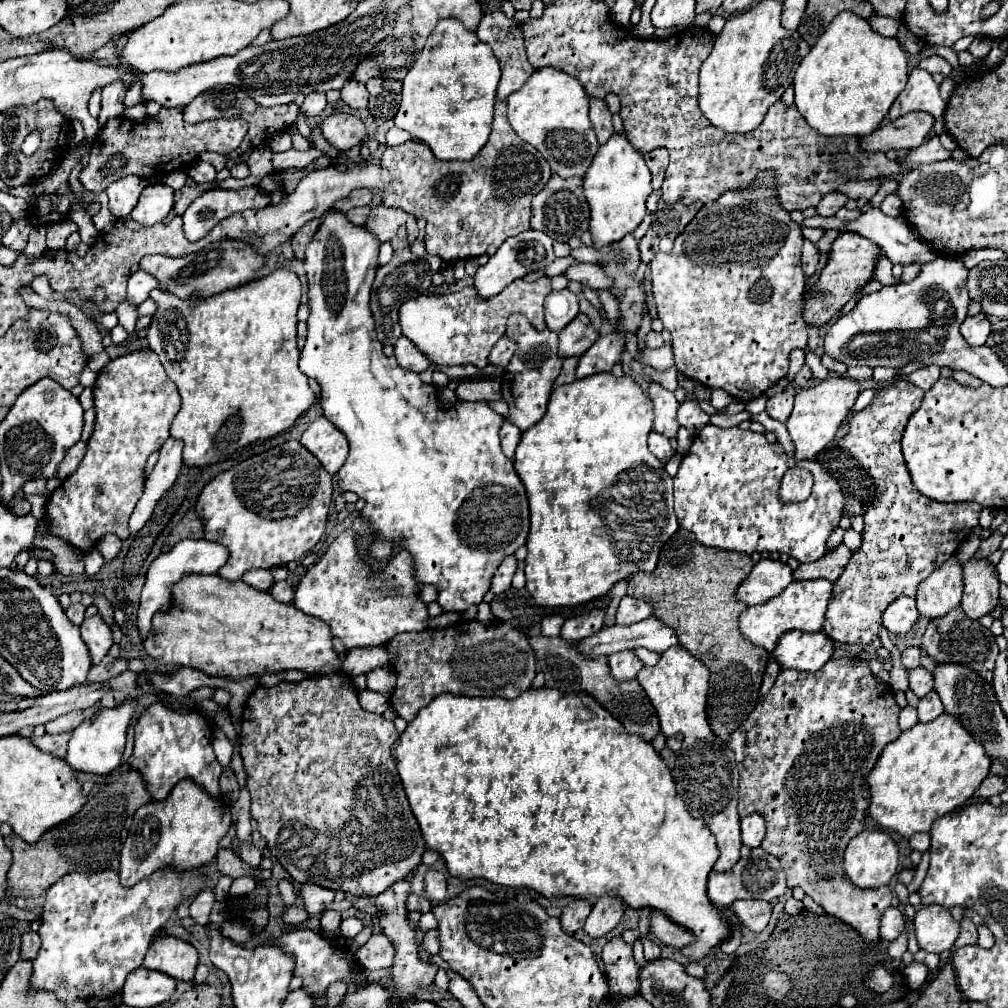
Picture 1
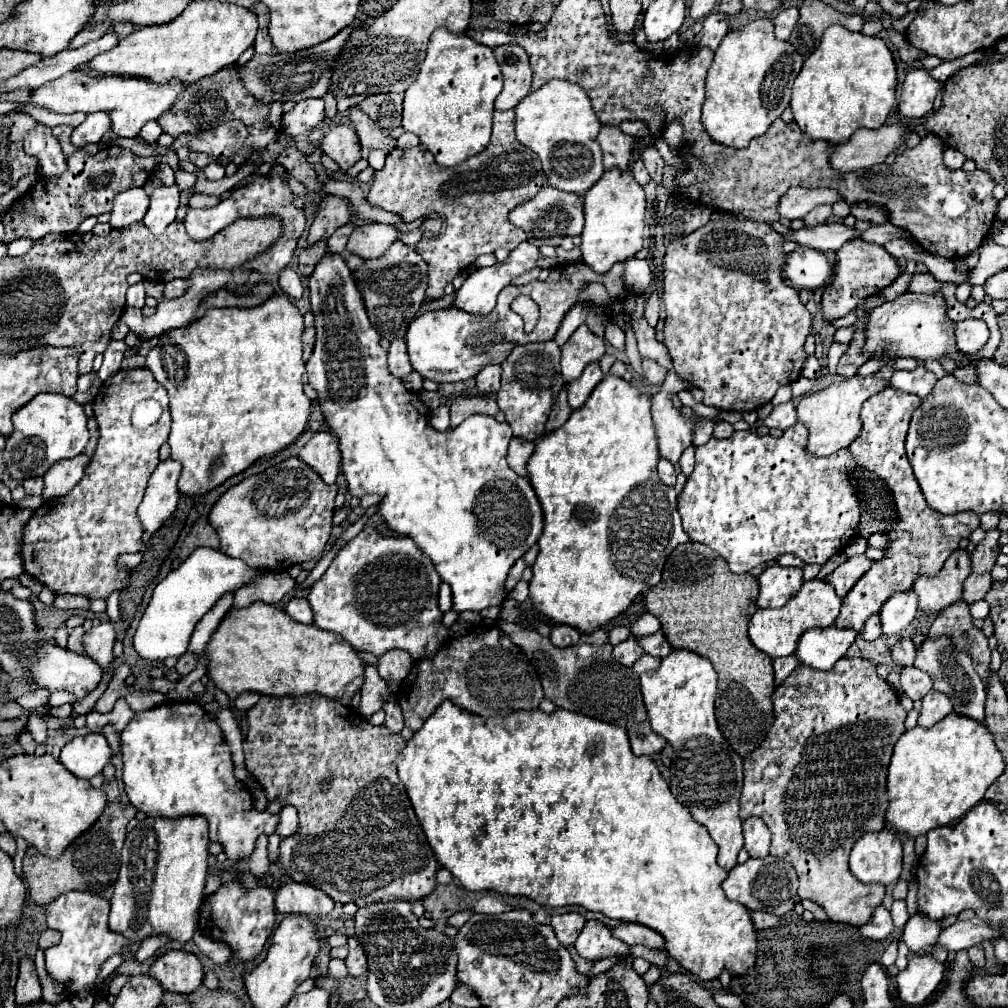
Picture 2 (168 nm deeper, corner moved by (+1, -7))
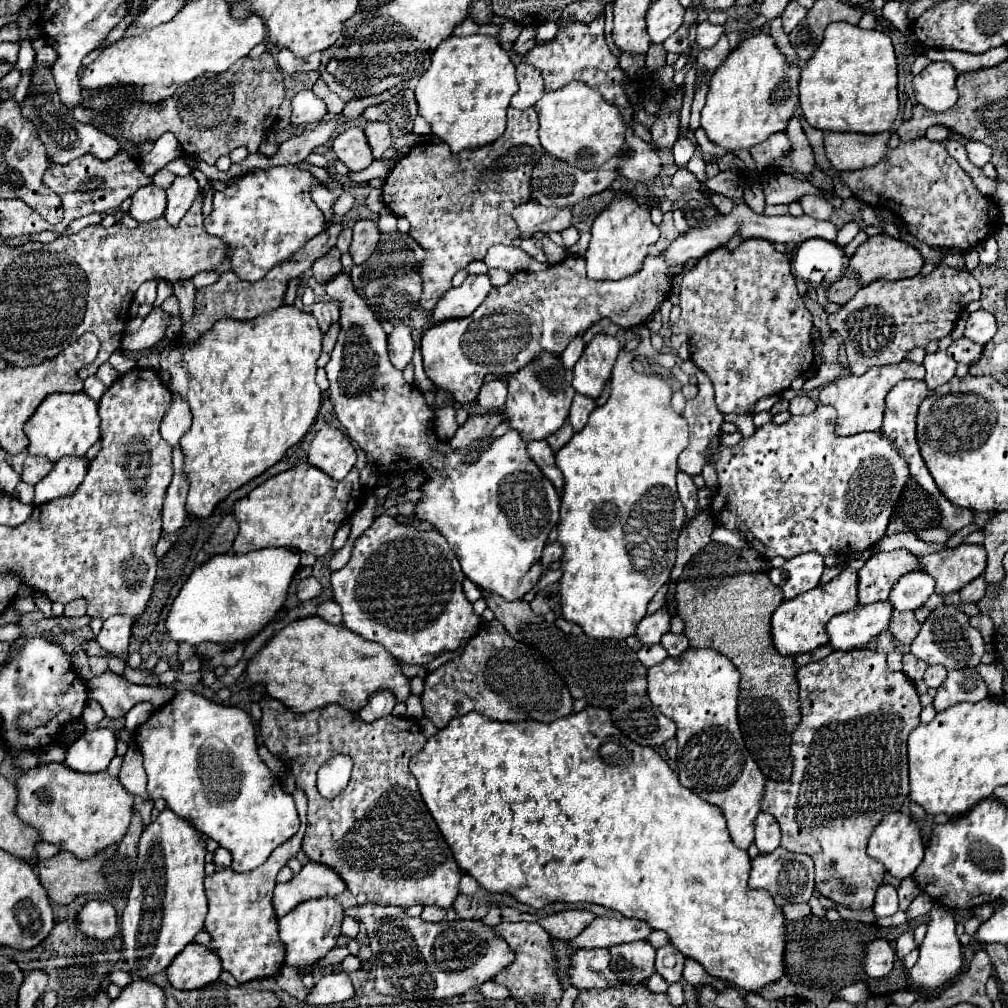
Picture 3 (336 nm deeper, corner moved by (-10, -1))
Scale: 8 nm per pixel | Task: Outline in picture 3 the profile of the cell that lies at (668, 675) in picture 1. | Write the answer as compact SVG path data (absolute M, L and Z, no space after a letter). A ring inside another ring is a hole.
M689 648L679 658L665 658L661 664L651 666L647 670L647 696L651 698L653 706L657 706L667 718L671 718L677 726L677 742L679 742L679 754L677 754L677 774L685 788L693 790L699 798L719 806L725 812L727 826L733 838L733 844L737 848L747 850L753 842L753 822L761 812L761 800L765 794L765 778L751 758L749 750L745 748L739 720L737 720L737 704L739 704L739 692L741 692L741 674L733 666L733 662L715 652L713 648Z

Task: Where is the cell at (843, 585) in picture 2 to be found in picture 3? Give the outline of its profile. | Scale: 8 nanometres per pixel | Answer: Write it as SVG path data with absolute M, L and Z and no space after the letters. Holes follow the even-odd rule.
M905 548L879 552L859 570L859 602L873 604L875 600L887 600L891 586L901 578L901 574L921 568L919 558Z

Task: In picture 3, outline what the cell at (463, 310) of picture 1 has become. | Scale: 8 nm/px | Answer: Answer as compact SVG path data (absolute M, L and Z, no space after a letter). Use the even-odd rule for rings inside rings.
M569 256L561 264L549 266L543 272L529 272L529 270L517 272L505 286L493 288L489 296L483 300L483 304L469 318L447 320L425 330L421 338L425 372L437 390L451 394L451 398L459 404L469 404L477 398L483 378L487 374L495 374L495 376L515 374L543 352L561 356L573 338L583 336L601 318L613 320L621 330L643 324L657 310L657 306L661 306L661 302L667 300L673 288L673 276L681 274L683 266L685 264L679 264L679 268L673 272L663 256L647 256L641 272L617 282L613 280L599 282L599 280L589 280L585 276L583 258Z

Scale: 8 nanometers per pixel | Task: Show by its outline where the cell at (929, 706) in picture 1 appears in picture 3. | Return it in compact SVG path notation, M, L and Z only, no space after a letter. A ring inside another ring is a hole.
M963 668L947 674L943 686L937 688L933 706L937 712L941 712L957 702L979 702L985 696L989 696L989 690L977 668ZM969 684L973 684L973 688L969 688Z

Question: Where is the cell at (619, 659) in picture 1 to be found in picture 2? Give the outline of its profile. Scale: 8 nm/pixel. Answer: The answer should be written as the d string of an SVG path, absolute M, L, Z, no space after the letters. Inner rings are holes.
M630 636L628 640L620 642L618 646L614 646L612 650L612 656L618 664L626 666L626 668L632 668L632 664L644 654L644 650L640 648L640 644L636 644L636 636Z

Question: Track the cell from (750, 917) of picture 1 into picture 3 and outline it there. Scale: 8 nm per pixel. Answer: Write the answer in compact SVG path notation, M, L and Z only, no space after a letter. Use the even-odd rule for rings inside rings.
M789 904L783 908L783 914L787 920L797 920L797 918L809 916L811 908L809 908L809 904Z

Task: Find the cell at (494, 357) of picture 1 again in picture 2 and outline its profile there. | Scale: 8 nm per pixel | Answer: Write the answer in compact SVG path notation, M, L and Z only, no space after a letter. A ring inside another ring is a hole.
M488 364L478 376L476 376L476 386L482 394L496 394L500 388L500 374L502 368L500 364Z

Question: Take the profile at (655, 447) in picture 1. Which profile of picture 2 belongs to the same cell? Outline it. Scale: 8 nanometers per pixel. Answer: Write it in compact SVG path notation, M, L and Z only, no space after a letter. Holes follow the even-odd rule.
M660 458L658 460L658 476L664 484L668 486L674 486L676 484L676 468L672 462L668 462L666 458Z

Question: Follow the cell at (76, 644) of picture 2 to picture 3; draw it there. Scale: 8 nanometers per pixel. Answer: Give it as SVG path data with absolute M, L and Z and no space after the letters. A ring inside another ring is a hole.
M89 656L89 668L91 668L93 676L101 676L101 674L103 674L103 670L105 670L105 672L109 670L107 658L97 658L97 656Z

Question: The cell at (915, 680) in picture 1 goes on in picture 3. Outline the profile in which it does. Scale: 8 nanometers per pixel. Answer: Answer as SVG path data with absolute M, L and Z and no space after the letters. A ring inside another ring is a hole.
M937 664L937 666L929 666L929 668L927 668L923 680L925 680L925 684L927 684L929 688L937 688L937 686L943 684L945 678L947 678L947 670L945 670L945 666Z

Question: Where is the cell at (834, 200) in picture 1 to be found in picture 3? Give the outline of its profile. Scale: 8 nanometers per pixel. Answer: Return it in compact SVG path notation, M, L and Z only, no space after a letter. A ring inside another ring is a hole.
M803 196L799 200L799 204L803 206L803 212L807 216L813 216L813 218L819 218L819 220L829 220L831 214L833 214L833 206L821 196Z

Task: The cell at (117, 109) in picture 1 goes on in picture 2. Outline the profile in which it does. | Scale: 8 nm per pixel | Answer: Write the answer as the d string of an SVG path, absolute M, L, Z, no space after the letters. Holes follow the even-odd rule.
M100 110L100 112L88 114L88 118L78 128L74 128L72 144L76 148L82 148L86 144L96 144L110 130L112 130L112 122L110 122L110 114L108 112Z

